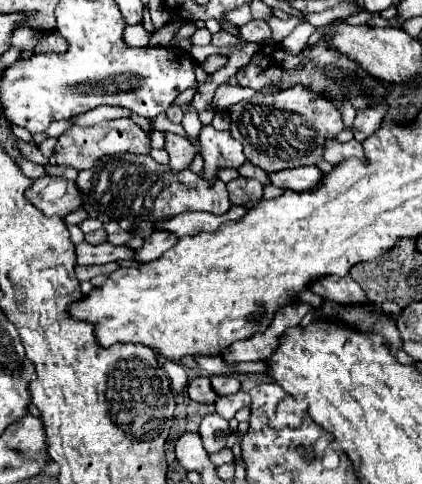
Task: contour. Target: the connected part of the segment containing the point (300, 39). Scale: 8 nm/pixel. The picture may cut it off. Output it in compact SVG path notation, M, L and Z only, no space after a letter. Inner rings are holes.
M298 24L298 28L282 42L284 52L288 52L288 54L300 54L306 48L306 42L312 36L312 32L314 32L314 28L310 24Z

